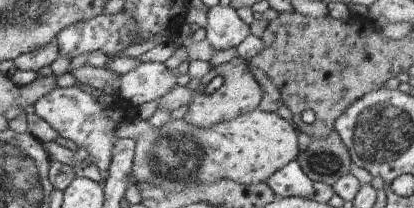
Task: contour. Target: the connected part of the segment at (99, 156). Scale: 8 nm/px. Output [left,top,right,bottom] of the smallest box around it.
[35,84,128,172]

